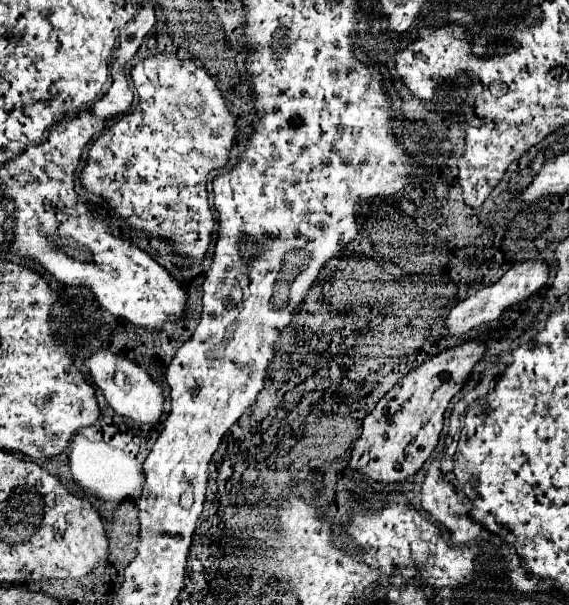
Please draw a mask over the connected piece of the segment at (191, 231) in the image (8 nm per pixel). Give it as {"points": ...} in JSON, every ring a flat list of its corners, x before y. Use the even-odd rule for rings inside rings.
{"points":[[175,53,153,55,139,61,131,69,131,79,139,91,139,105,131,107,107,129,107,133,93,141,89,149,89,165,85,165,79,175,81,187,101,195,127,227,169,241,177,255,201,263,207,255,215,227,207,199,207,179,213,169,221,169,229,161,229,151,237,137,233,115,215,81,201,67,193,65,193,61,179,59]]}

